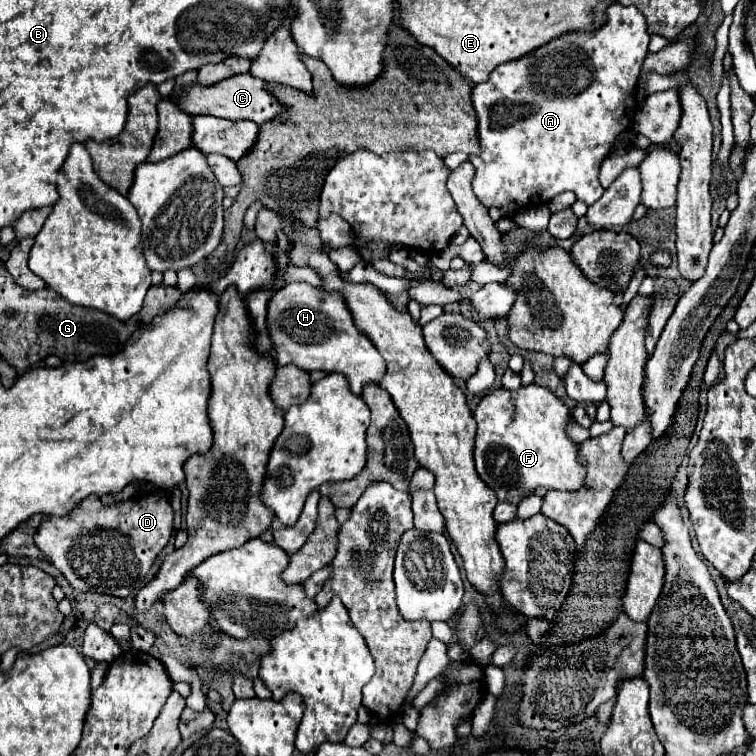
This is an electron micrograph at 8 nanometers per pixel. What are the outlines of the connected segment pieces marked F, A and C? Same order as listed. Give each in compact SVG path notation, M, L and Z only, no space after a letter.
M536 383L528 387L520 387L516 391L496 389L482 397L482 401L474 411L474 419L478 423L476 447L474 447L476 471L482 477L482 481L490 489L494 489L498 501L508 501L518 505L522 499L530 495L544 497L550 489L574 491L582 487L582 481L586 479L586 465L580 459L580 445L566 435L566 427L572 415L570 409L550 389L540 387Z
M612 3L608 7L608 23L602 25L602 29L592 31L592 33L566 33L566 35L550 41L548 45L544 45L544 47L540 47L540 49L524 55L522 59L516 59L516 61L498 65L490 73L490 77L488 77L486 83L478 83L474 87L474 91L472 91L472 101L474 101L474 109L478 113L478 123L480 123L478 131L480 131L480 149L482 149L482 153L478 157L470 157L470 163L476 169L476 175L474 175L474 193L478 195L478 199L486 207L492 207L492 205L504 207L510 215L514 215L520 209L532 207L532 205L548 203L552 197L556 197L556 195L560 195L564 191L574 191L576 197L580 201L584 201L586 205L592 205L594 201L598 201L598 197L602 197L602 193L604 193L602 185L598 183L598 169L600 169L602 161L608 157L608 153L612 151L612 147L618 141L618 137L626 129L632 127L632 119L634 119L634 113L638 109L638 103L636 103L636 97L634 95L636 95L636 85L638 85L642 63L644 63L644 59L648 55L648 43L650 43L650 35L648 35L648 29L646 29L646 17L642 17L642 13L636 7L632 7L632 5L630 7L624 7L620 3Z
M250 73L238 75L238 77L230 77L226 81L220 81L216 85L210 87L202 87L202 85L192 85L184 91L182 99L178 101L178 107L184 109L188 115L214 115L214 117L222 117L222 119L250 119L258 125L278 117L280 113L284 113L284 107L274 95L270 95L268 91L268 83L262 79L254 79Z

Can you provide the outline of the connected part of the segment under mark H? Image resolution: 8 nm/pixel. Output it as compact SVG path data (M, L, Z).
M288 283L280 291L274 293L268 307L268 331L276 349L276 363L278 365L296 365L304 371L326 371L326 373L342 373L348 377L350 389L354 395L362 393L362 387L368 383L380 383L382 375L386 373L386 363L374 343L358 331L350 309L344 303L342 293L338 291L324 291L322 287L312 287L308 283Z

